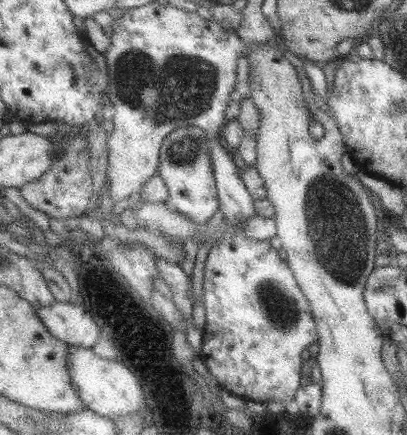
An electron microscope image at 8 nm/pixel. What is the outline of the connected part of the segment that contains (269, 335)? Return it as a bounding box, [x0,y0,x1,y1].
[201,137,320,408]

